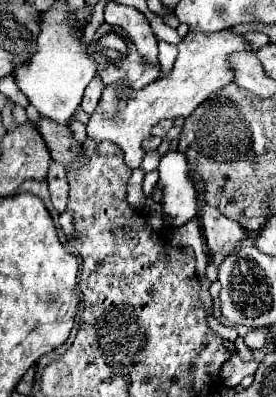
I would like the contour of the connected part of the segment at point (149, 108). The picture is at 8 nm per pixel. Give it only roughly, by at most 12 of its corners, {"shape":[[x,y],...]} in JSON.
{"shape":[[188,33],[170,77],[106,87],[88,137],[140,167],[160,119],[188,117],[234,79],[244,35]]}

